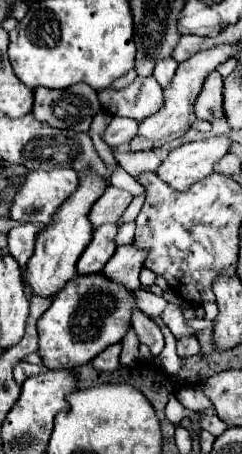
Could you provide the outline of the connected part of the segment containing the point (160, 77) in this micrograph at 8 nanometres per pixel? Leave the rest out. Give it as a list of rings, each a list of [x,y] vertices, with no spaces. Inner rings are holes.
[[[166,57],[166,59],[162,59],[162,61],[158,61],[158,63],[156,63],[156,67],[154,67],[154,73],[152,73],[152,75],[156,77],[156,81],[158,81],[162,87],[166,87],[166,85],[170,83],[170,79],[174,77],[176,67],[178,67],[176,59],[174,59],[174,57]]]

